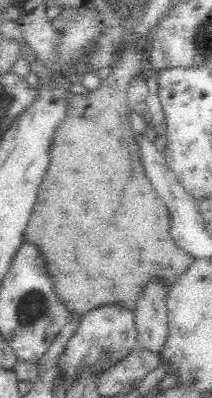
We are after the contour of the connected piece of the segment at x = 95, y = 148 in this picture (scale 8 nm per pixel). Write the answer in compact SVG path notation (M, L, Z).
M135 40L132 43L122 43L120 51L116 53L113 63L110 65L110 75L106 79L101 80L99 86L94 91L89 91L87 94L70 95L70 109L68 117L62 121L62 125L56 131L56 139L54 139L54 146L51 150L50 166L42 181L38 193L38 200L34 203L33 215L30 217L28 228L26 229L24 239L30 242L37 243L42 250L42 256L48 262L48 270L53 281L53 291L58 297L58 302L62 304L70 316L81 319L94 309L98 307L108 307L110 305L118 305L127 311L136 311L136 305L143 290L150 283L160 283L162 286L169 288L177 283L178 279L186 273L186 270L194 263L195 257L187 254L182 246L178 246L172 239L171 228L172 217L166 202L161 199L158 191L153 187L150 179L146 176L140 160L140 152L138 152L138 145L134 139L134 132L132 130L131 122L129 120L129 111L131 104L127 101L126 90L128 84L136 76L144 73L142 62L144 59L143 46L138 44Z

